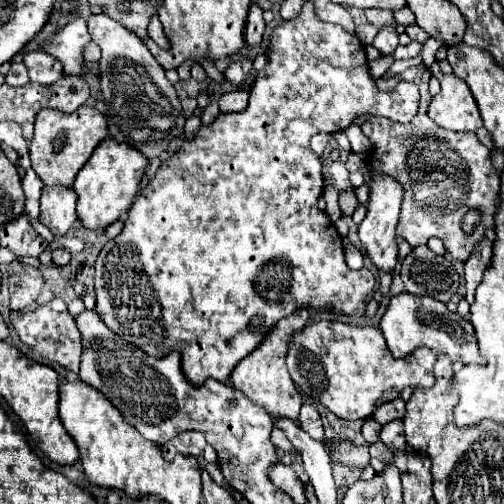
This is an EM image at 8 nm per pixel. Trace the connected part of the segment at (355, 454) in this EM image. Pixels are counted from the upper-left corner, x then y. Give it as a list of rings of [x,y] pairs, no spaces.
[[[337,441],[331,457],[339,463],[349,465],[349,467],[365,469],[369,465],[369,449],[367,447],[355,447],[349,441]]]

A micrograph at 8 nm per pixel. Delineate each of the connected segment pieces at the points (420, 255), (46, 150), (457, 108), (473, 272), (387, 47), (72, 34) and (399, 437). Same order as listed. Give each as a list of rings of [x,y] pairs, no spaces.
[[[427,245],[413,247],[403,259],[401,279],[405,291],[413,295],[429,295],[447,303],[457,291],[459,275],[447,257],[435,255]]]
[[[79,107],[73,113],[63,111],[41,111],[35,119],[35,135],[29,143],[31,163],[43,185],[65,185],[71,187],[79,169],[87,163],[93,149],[107,137],[105,115],[95,107]]]
[[[439,73],[437,79],[441,83],[441,93],[431,99],[431,121],[451,131],[477,131],[483,123],[477,111],[477,103],[465,81],[457,79],[453,73]]]
[[[485,239],[477,245],[475,255],[471,255],[469,261],[465,263],[465,281],[467,281],[465,299],[469,303],[473,303],[473,299],[475,299],[475,289],[481,283],[483,273],[487,271],[489,263],[491,263],[491,257],[493,257],[493,243],[489,239]]]
[[[381,27],[381,29],[379,29],[379,35],[375,37],[375,41],[373,41],[371,45],[373,45],[381,55],[393,55],[395,47],[399,45],[395,27]]]
[[[77,17],[73,23],[63,27],[43,47],[49,55],[63,63],[63,75],[83,75],[83,47],[91,41],[85,19]]]
[[[391,421],[387,425],[383,425],[381,429],[381,441],[385,443],[385,447],[389,447],[391,451],[405,451],[405,437],[403,437],[403,423],[401,421]]]

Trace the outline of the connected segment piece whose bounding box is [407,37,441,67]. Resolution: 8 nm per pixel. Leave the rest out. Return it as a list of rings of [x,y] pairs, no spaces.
[[[429,37],[425,43],[423,43],[423,49],[421,49],[421,55],[413,57],[407,61],[407,67],[415,67],[415,65],[425,65],[425,67],[431,67],[435,63],[435,51],[441,47],[441,43],[437,43],[437,39]]]

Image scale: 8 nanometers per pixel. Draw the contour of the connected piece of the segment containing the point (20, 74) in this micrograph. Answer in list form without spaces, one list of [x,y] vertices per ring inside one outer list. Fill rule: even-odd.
[[[17,61],[11,63],[11,69],[7,73],[7,83],[11,87],[23,87],[23,85],[29,83],[29,75],[27,75],[25,63],[17,63]]]

